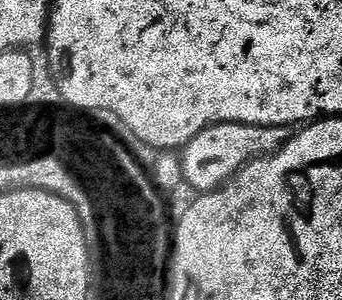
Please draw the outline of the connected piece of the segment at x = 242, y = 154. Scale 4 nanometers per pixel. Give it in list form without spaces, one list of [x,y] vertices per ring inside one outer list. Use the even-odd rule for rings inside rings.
[[[241,123],[207,127],[197,137],[193,137],[185,148],[187,157],[185,156],[182,160],[182,164],[186,186],[191,186],[192,189],[195,190],[195,193],[217,191],[227,180],[232,179],[232,177],[248,163],[249,156],[251,159],[261,159],[263,156],[271,154],[277,146],[275,135],[280,135],[280,140],[286,141],[291,138],[292,134],[293,131],[291,127],[280,127],[278,131],[276,131],[274,127],[245,127]]]

